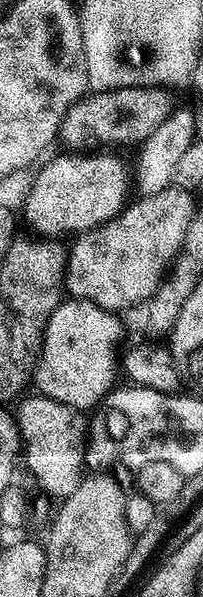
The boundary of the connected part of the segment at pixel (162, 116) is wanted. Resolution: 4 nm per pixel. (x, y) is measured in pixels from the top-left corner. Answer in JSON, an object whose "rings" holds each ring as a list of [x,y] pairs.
{"rings":[[[126,86],[120,90],[100,89],[88,93],[69,108],[59,129],[64,147],[75,152],[87,152],[92,148],[119,148],[130,141],[142,144],[177,108],[177,102],[166,86]]]}

